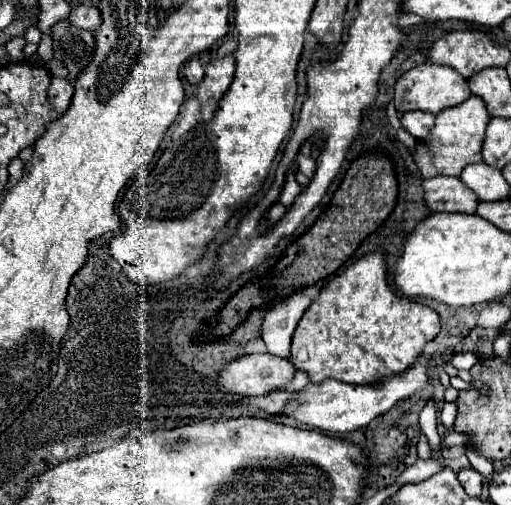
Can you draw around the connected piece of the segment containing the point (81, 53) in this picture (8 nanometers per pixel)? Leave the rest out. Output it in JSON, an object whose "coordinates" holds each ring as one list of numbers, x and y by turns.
{"coordinates":[[66,19,52,27,54,39,54,57,62,61,70,73,70,83,78,79,78,75,86,69,86,65,94,57,96,39,90,31,72,27]]}

